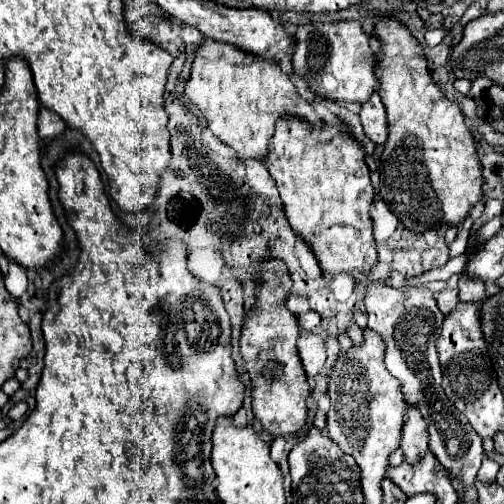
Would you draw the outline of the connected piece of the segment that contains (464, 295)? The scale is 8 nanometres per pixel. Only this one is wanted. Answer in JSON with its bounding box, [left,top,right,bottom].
[458,270,486,300]

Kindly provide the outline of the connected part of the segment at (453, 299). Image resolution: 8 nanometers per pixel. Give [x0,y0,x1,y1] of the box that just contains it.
[436,286,458,314]

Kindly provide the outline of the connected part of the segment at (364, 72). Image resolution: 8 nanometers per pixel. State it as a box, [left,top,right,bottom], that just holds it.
[294,22,376,102]

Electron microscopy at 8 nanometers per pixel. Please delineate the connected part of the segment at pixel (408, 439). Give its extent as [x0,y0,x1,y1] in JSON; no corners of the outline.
[400,406,428,462]

